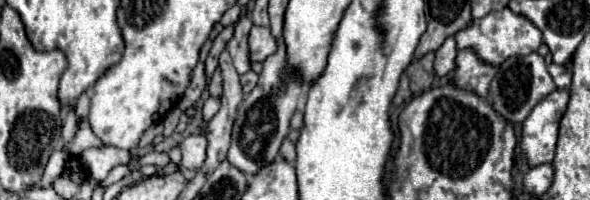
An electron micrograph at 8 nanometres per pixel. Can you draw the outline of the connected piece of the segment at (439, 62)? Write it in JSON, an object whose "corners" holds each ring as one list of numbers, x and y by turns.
{"corners":[[446,38,446,42,436,50,436,60,434,60,434,70,438,76,446,76,456,68,456,42,454,38]]}

